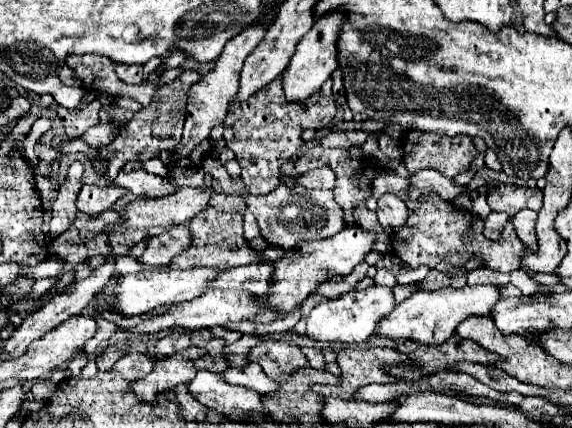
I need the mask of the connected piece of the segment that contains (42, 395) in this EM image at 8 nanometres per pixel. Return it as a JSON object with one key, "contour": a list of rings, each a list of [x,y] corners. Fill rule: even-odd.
{"contour":[[[44,380],[35,383],[31,391],[36,401],[46,402],[49,401],[56,387],[50,380]]]}

